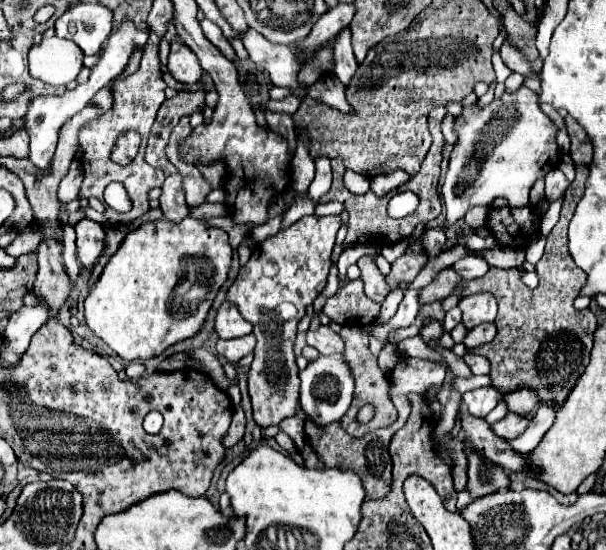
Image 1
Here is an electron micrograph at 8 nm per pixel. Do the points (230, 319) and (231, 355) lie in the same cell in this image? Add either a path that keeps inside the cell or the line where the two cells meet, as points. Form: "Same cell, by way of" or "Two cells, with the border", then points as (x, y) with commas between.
Two cells, with the border (220, 338), (224, 340), (236, 339), (237, 337), (244, 337), (245, 335), (249, 335), (252, 333)

